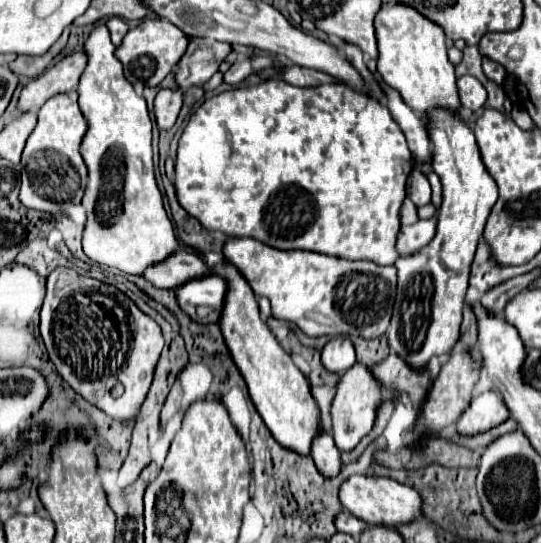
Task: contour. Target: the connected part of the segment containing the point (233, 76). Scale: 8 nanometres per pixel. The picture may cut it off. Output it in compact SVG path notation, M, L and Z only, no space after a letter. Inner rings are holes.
M238 59L238 61L224 73L224 83L228 83L228 85L238 85L238 83L242 83L250 73L252 73L250 59Z

